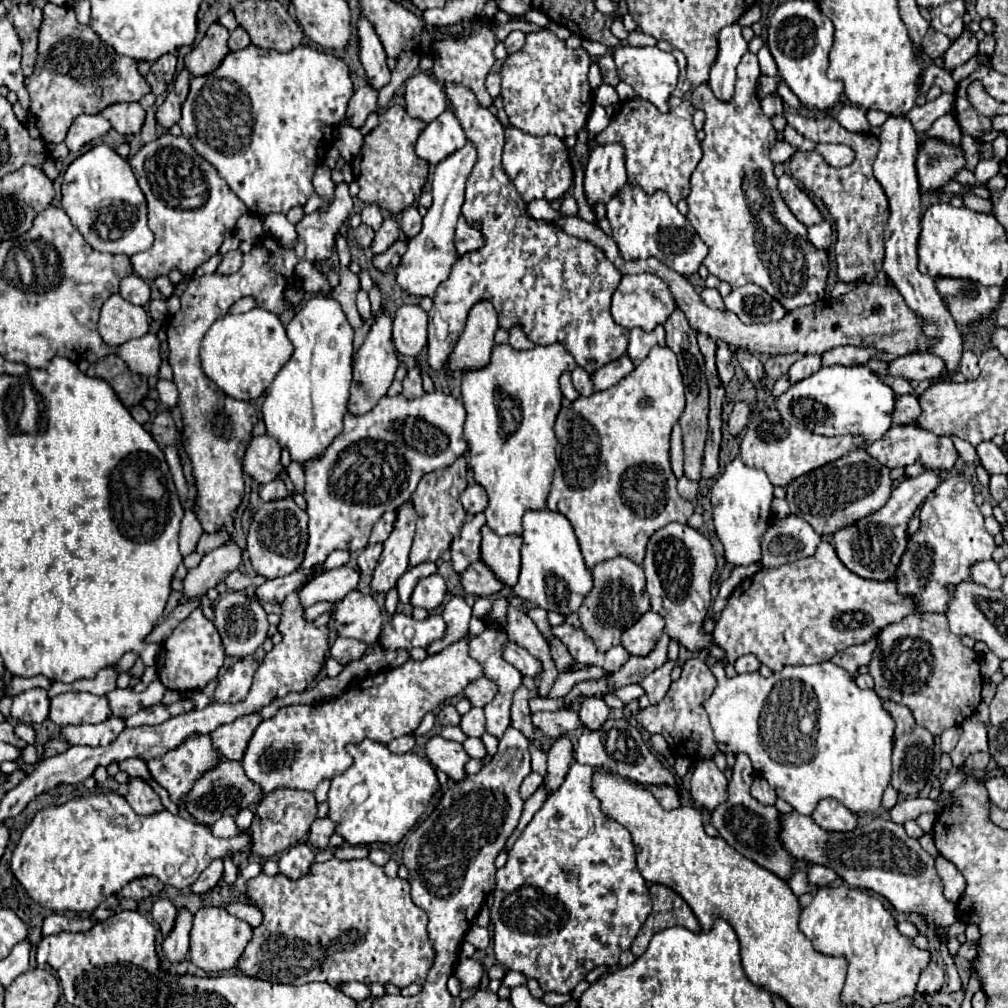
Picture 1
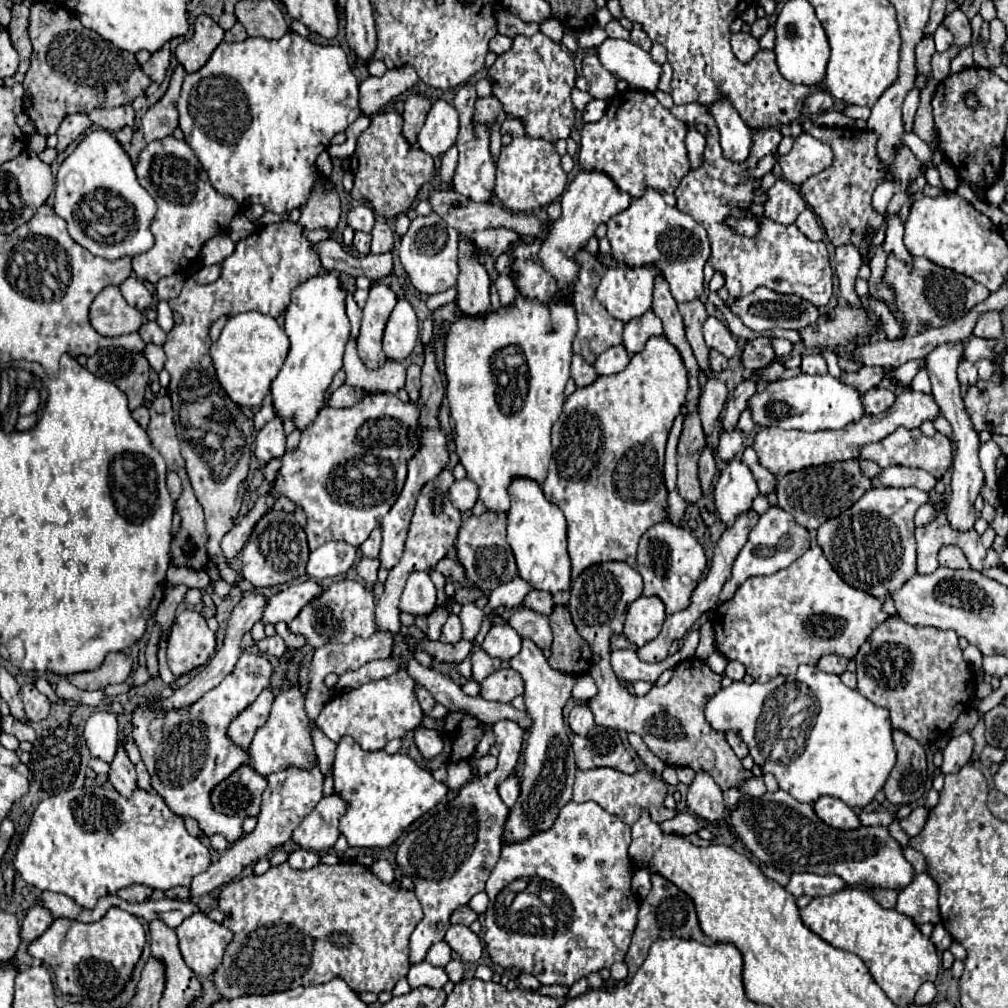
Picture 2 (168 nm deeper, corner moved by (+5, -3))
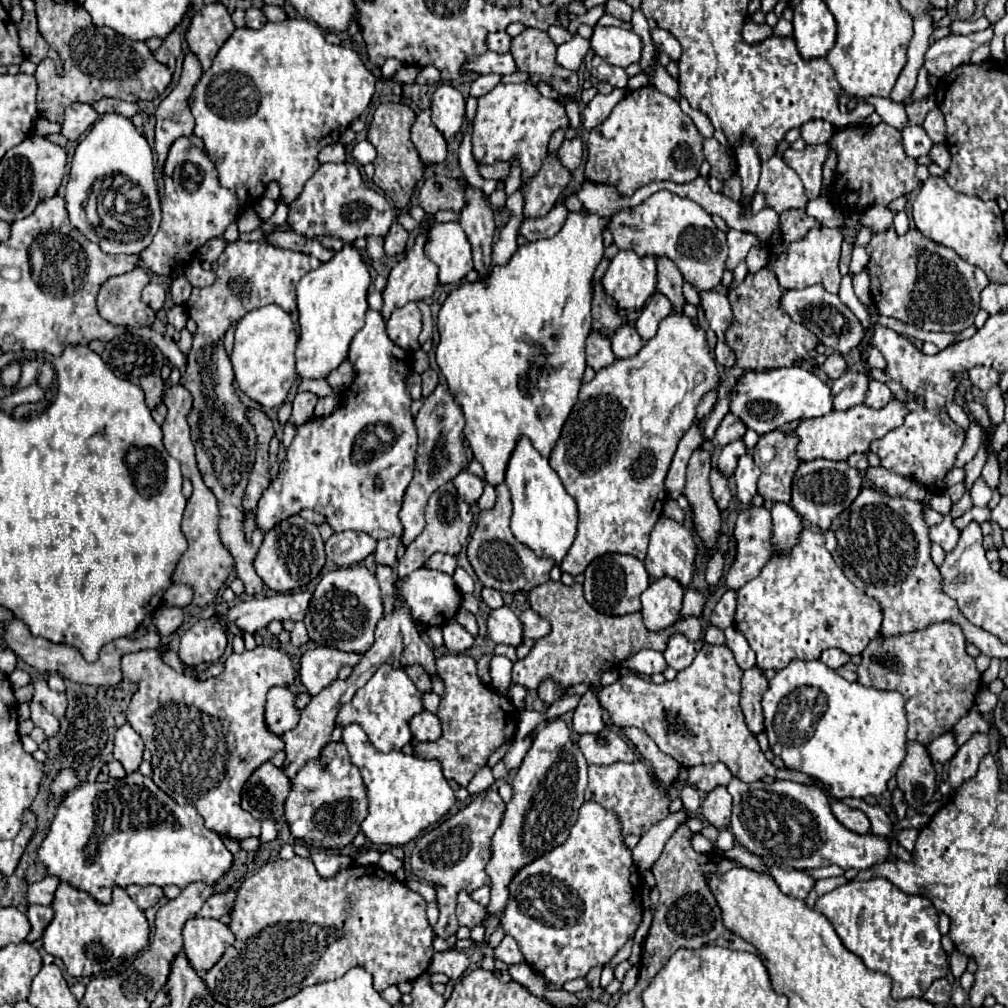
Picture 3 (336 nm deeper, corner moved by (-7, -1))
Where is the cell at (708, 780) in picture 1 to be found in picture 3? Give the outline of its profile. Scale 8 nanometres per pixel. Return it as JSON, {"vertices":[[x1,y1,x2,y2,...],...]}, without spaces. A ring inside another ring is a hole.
{"vertices":[[714,788,702,802,704,818,716,828,728,828,732,814,732,796,726,788]]}

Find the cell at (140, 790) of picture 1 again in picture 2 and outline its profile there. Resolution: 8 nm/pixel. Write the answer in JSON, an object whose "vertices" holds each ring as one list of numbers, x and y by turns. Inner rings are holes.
{"vertices":[[118,746,118,754,114,758,114,762,110,764,110,774,108,774,112,786,124,796,132,796,132,792,138,788,138,782,136,782,136,770,132,766,132,762,128,760,128,756,124,754,122,746]]}

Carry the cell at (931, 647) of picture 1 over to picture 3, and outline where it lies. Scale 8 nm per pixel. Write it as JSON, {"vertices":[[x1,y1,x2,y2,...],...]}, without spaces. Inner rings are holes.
{"vertices":[[940,622,930,624,924,630,902,634,896,638,876,638,862,652,862,662,858,664,858,684,878,690,898,690,906,700,908,714,908,740,928,744,942,732,954,728,954,724,968,714,974,704,976,692,982,686,982,676,976,670,974,658,966,654,966,638,958,624]]}

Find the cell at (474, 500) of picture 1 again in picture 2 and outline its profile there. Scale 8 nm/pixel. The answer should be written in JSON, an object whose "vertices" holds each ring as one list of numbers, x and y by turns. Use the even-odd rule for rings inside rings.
{"vertices":[[468,478,456,480,450,488,450,500,460,512,468,512,474,508,478,500,478,486]]}

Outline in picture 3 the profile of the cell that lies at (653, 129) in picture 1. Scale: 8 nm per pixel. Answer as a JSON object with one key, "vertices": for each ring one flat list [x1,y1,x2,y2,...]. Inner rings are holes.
{"vertices":[[642,86,634,92,628,92,610,112,610,116,590,130,588,136,588,162,586,162,586,180,596,184,608,184,618,190,620,196,632,196,638,188,654,180,672,180,676,184,692,182,700,174,700,164,704,162,702,154,702,136,690,116,686,116,678,102,662,94,656,86]]}

